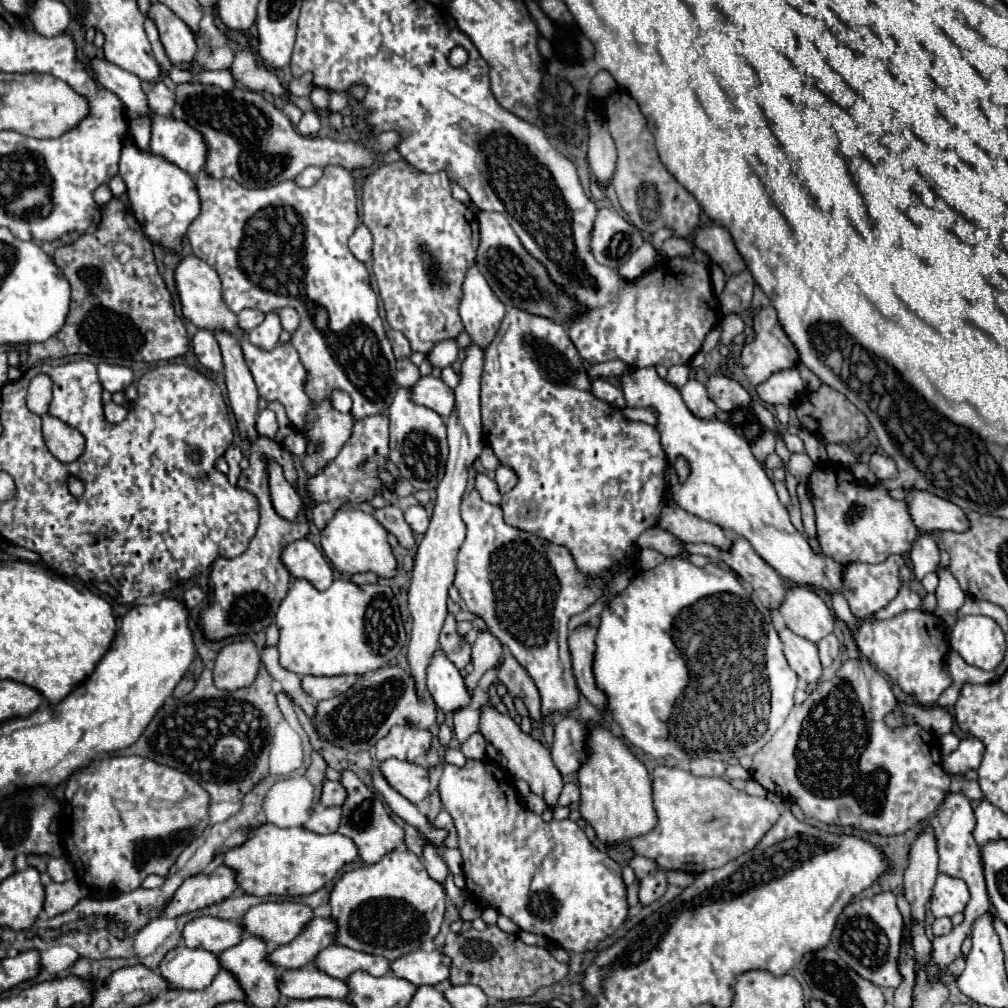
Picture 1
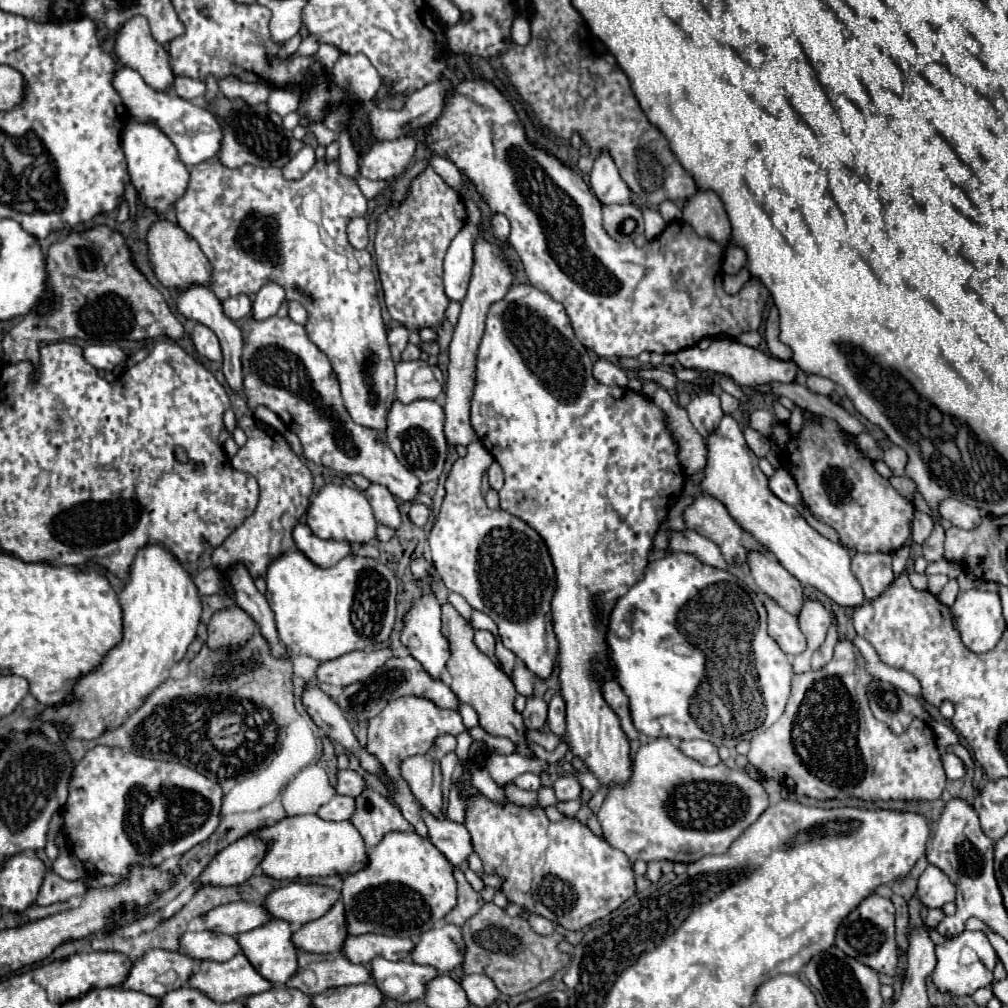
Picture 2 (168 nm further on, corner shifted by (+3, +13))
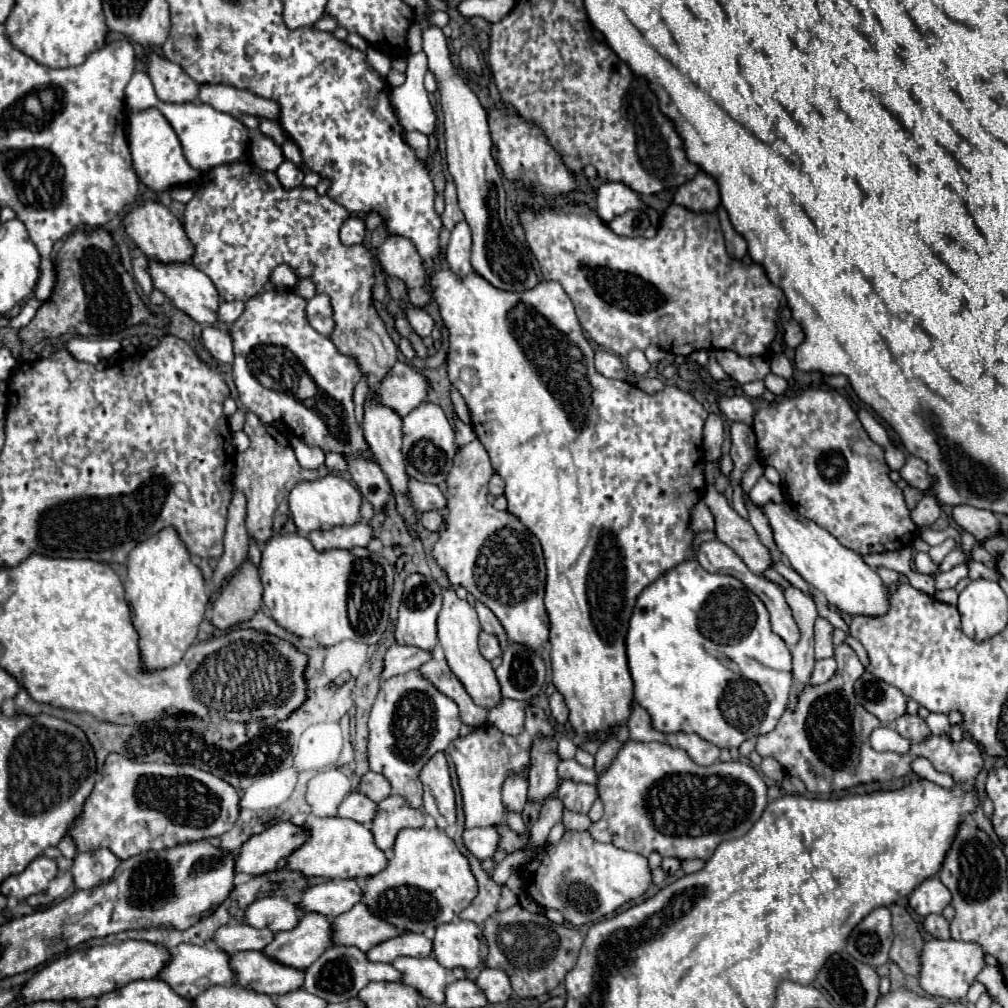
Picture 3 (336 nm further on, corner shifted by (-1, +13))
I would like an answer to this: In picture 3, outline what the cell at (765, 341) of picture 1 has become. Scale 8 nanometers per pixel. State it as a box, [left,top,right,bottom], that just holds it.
[780,309,804,349]

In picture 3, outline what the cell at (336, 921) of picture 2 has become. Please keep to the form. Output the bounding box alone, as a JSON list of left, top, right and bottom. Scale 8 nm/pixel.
[332,901,400,951]

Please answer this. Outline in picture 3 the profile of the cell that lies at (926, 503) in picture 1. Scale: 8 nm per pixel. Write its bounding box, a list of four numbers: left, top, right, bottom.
[952,505,1000,541]

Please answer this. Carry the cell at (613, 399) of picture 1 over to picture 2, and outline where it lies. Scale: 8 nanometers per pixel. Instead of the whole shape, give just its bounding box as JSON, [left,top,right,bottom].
[594,359,628,387]

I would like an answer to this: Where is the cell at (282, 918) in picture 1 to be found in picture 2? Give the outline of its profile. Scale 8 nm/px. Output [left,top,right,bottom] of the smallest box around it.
[264,883,340,927]

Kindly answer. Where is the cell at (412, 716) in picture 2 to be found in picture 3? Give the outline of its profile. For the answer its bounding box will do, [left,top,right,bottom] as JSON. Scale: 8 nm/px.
[368,671,460,809]

